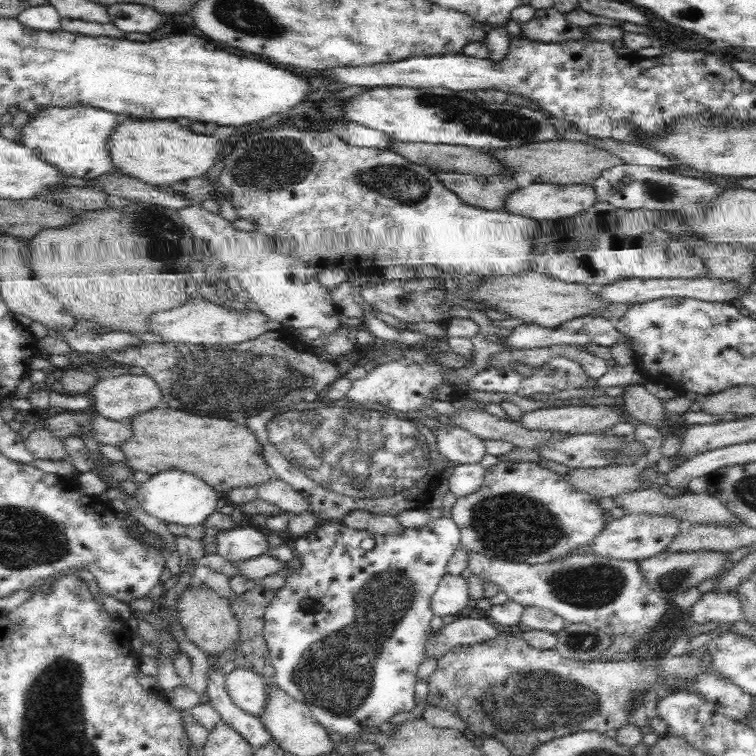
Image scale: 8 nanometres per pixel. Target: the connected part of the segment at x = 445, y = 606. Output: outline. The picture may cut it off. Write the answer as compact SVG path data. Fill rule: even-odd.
M445 575L430 602L433 616L450 616L464 610L469 602L467 580L460 576Z

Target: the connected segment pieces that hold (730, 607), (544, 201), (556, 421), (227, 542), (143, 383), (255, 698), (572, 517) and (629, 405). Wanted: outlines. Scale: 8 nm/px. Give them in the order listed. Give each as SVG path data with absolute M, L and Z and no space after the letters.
M713 591L702 593L699 600L691 606L691 620L696 624L734 622L742 620L741 603L738 594Z
M537 181L508 193L506 201L503 202L503 210L510 214L523 215L524 218L534 218L538 222L542 220L559 221L587 209L596 201L598 200L595 200L595 190L592 190L592 187L587 184L557 185Z
M602 406L545 407L522 411L516 423L528 430L580 434L610 428L621 421L618 415L614 409Z
M238 525L233 529L220 531L215 535L214 543L216 554L232 564L265 554L263 552L269 550L265 535L252 526Z
M134 374L98 379L86 395L94 403L96 413L121 422L156 407L156 402L161 399L160 389L152 379Z
M238 667L225 675L225 688L236 707L258 717L264 711L265 686L270 681L274 681L273 677L262 677L253 670Z
M501 461L485 468L482 484L472 494L458 497L450 507L450 518L459 530L459 547L489 558L542 564L560 559L570 549L580 549L605 528L602 510L590 494L574 490L558 473L548 472L536 462Z
M632 384L622 386L620 398L622 398L625 412L628 412L634 418L642 420L646 424L651 424L655 428L666 422L660 405L662 401L648 393L643 386Z

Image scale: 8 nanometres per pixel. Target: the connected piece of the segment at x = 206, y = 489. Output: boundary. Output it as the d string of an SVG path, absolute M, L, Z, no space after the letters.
M163 470L138 485L135 496L144 510L160 518L162 522L172 522L175 525L198 527L205 518L218 510L223 503L221 492L208 486L206 481L188 471Z

